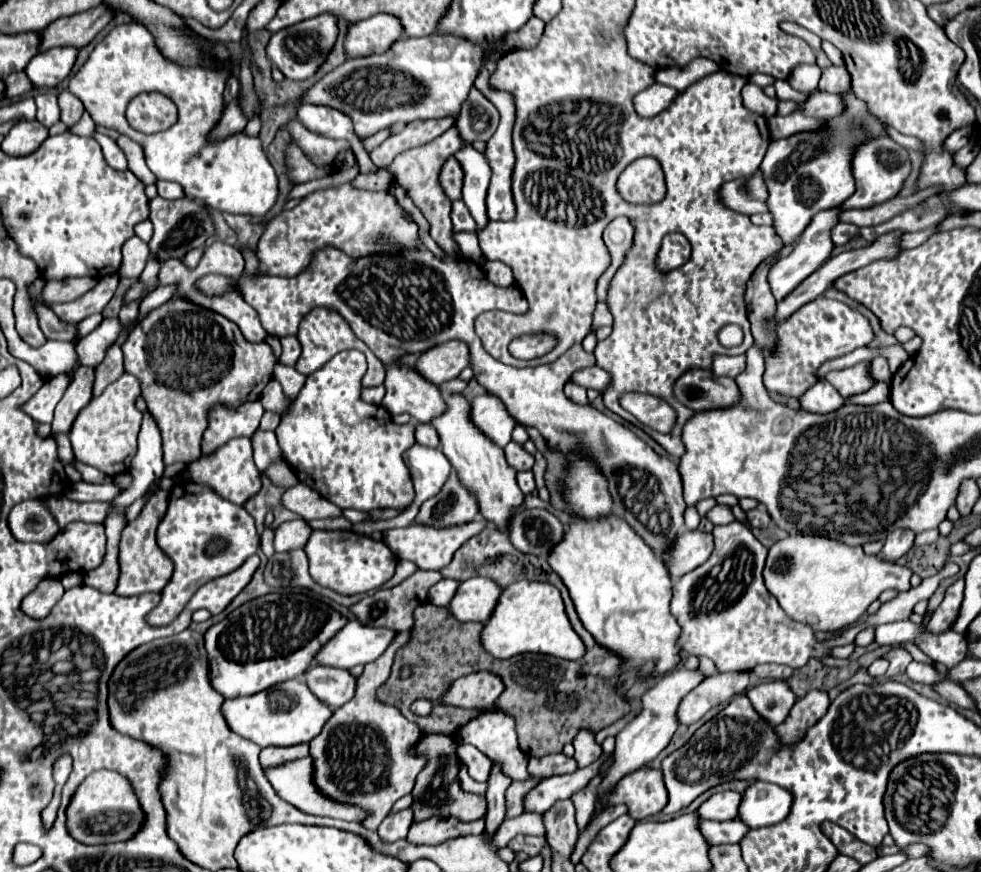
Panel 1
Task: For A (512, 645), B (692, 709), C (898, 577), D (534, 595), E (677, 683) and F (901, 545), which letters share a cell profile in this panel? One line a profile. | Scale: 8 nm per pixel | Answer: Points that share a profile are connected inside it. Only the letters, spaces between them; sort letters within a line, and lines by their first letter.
A D
B
C
E
F

